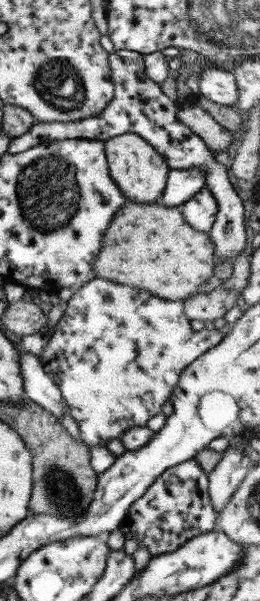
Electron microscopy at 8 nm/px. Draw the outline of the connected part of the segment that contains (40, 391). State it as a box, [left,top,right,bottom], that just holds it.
[18,350,68,418]

